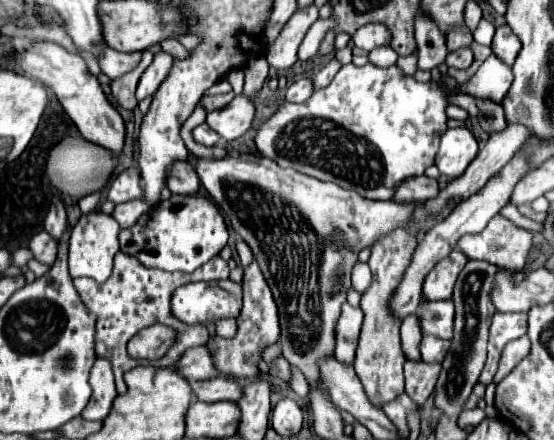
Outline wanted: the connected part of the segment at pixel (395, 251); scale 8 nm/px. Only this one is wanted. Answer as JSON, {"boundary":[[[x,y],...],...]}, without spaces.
{"boundary":[[[401,228],[381,236],[381,240],[377,240],[377,244],[371,246],[369,268],[373,272],[373,280],[371,280],[371,286],[361,296],[361,310],[365,314],[365,322],[360,332],[353,368],[365,388],[369,402],[375,408],[383,408],[383,404],[387,404],[389,400],[395,400],[397,396],[405,392],[403,388],[405,386],[405,378],[403,378],[405,356],[403,356],[401,340],[399,340],[399,322],[389,316],[387,302],[393,290],[397,288],[397,280],[401,280],[401,272],[405,272],[409,264],[409,258],[415,246],[417,246],[417,240],[413,240],[413,236],[409,236]]]}

